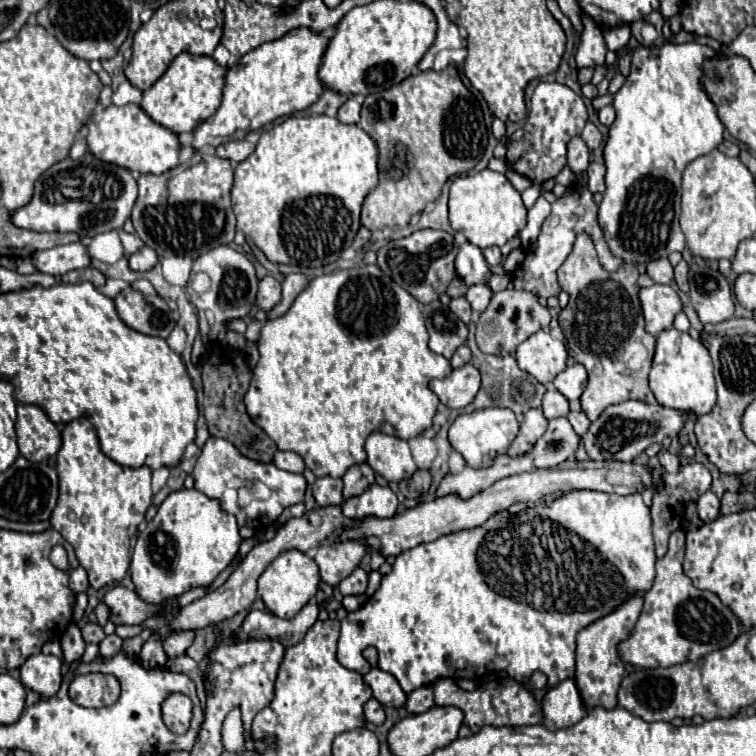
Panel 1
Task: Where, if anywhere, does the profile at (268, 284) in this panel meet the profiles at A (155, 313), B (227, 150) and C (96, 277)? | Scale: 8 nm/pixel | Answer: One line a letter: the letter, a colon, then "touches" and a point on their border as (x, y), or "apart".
A: apart
B: apart
C: apart

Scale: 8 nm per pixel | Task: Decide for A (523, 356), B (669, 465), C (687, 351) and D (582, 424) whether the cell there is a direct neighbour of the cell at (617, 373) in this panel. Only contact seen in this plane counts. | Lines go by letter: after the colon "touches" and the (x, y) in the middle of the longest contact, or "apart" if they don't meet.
A: touches (566, 347)
B: apart
C: touches (650, 369)
D: touches (586, 415)

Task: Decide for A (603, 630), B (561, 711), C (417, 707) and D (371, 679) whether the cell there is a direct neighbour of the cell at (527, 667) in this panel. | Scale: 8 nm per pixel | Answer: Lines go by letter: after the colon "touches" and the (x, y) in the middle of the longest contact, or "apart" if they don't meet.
A: touches (594, 621)
B: touches (561, 681)
C: touches (419, 687)
D: touches (393, 677)

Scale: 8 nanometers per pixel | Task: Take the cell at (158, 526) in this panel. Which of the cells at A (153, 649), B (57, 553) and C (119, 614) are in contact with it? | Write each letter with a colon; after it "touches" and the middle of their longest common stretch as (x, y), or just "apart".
A: apart
B: apart
C: touches (144, 601)

